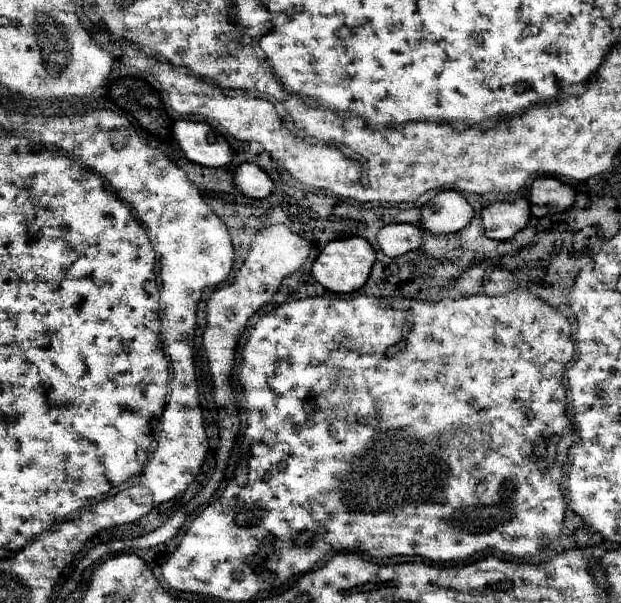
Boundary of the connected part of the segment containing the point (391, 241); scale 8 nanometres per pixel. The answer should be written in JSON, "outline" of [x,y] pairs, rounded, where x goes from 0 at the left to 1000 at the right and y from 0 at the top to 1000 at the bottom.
{"outline":[[[630,370],[607,386],[607,400],[614,416],[623,426],[643,426],[643,423],[652,423],[655,416],[678,410],[681,383],[671,373]]]}

